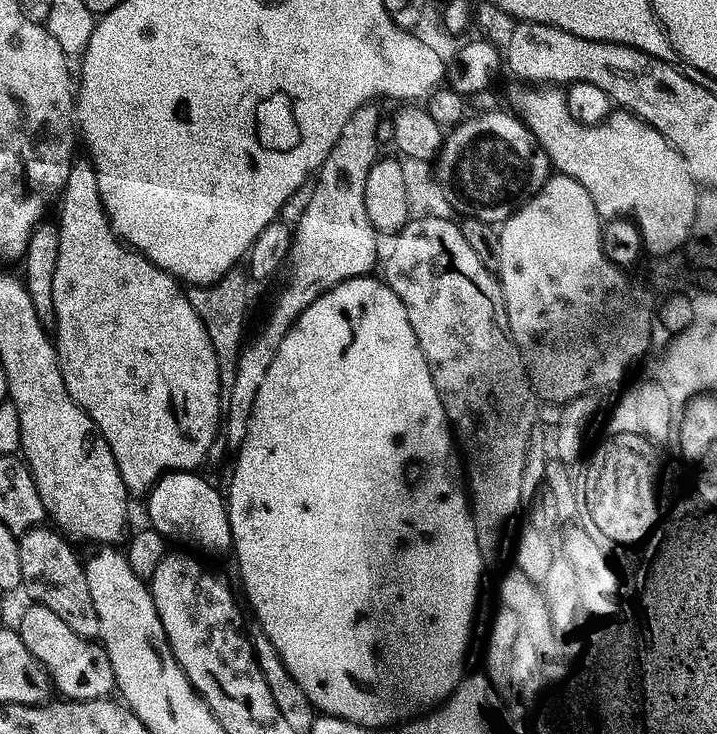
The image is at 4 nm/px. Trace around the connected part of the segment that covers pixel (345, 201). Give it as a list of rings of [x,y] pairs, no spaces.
[[[376,106],[360,108],[350,122],[346,122],[346,130],[342,130],[342,138],[334,146],[330,158],[315,177],[317,189],[311,205],[306,210],[300,224],[294,228],[294,239],[290,255],[292,277],[288,285],[280,292],[260,337],[253,344],[245,343],[240,349],[237,362],[237,377],[226,396],[226,407],[222,412],[222,435],[212,447],[211,455],[224,460],[228,456],[228,447],[244,443],[244,435],[248,432],[248,423],[258,398],[258,390],[274,362],[281,342],[286,338],[289,329],[301,315],[317,299],[317,297],[336,288],[346,280],[367,276],[376,264],[376,227],[370,222],[370,214],[366,214],[366,178],[376,165],[378,153],[382,148],[376,137],[382,113]]]

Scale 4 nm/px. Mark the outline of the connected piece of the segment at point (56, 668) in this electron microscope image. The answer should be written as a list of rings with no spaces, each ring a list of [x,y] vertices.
[[[39,606],[25,607],[18,633],[26,649],[38,664],[45,669],[57,693],[72,702],[106,700],[116,692],[114,666],[99,643],[84,640],[70,630],[53,611]]]

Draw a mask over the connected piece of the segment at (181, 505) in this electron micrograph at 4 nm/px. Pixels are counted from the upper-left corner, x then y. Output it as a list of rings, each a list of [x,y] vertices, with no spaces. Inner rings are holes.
[[[169,472],[148,493],[146,503],[147,523],[173,545],[183,546],[197,553],[209,552],[212,556],[224,556],[227,552],[229,555],[233,551],[232,527],[225,497],[210,481],[203,480],[200,474]]]

